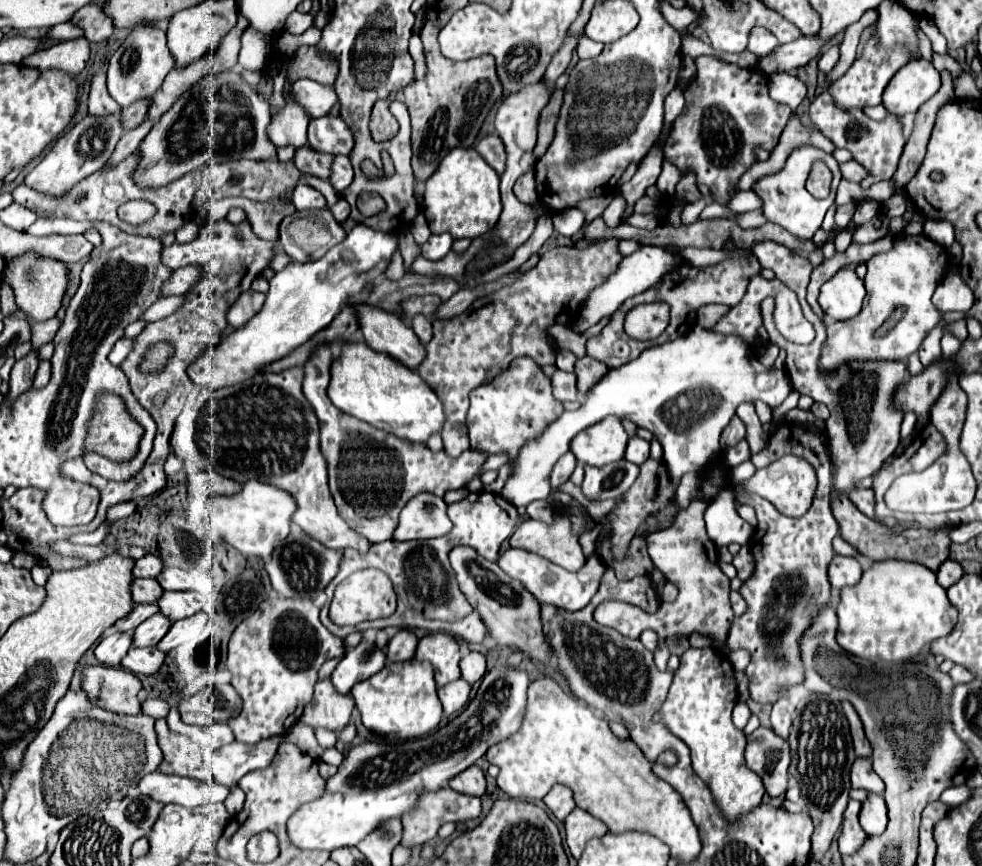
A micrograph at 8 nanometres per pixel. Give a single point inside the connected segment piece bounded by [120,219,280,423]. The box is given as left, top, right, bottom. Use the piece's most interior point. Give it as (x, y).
(227, 253)

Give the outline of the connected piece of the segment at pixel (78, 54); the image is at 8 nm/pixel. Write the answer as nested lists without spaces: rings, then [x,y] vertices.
[[[80,37],[80,39],[64,41],[60,45],[44,49],[44,51],[38,51],[38,53],[22,59],[22,63],[26,67],[34,67],[38,71],[58,69],[64,73],[70,71],[70,75],[78,75],[86,67],[88,55],[90,55],[88,41],[84,37]]]

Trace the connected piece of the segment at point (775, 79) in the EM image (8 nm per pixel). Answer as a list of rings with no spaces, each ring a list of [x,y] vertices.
[[[774,73],[770,75],[770,97],[796,109],[806,97],[806,85],[790,73]]]

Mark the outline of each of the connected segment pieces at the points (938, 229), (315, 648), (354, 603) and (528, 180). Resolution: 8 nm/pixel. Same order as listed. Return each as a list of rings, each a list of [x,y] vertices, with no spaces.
[[[926,221],[924,223],[924,235],[934,239],[934,243],[938,243],[946,249],[954,243],[954,229],[946,221]]]
[[[270,597],[270,599],[264,599],[264,601],[258,605],[258,609],[256,609],[250,617],[246,617],[246,619],[234,629],[234,633],[232,633],[232,637],[230,637],[230,643],[228,643],[228,661],[226,661],[226,667],[228,667],[228,671],[232,673],[232,687],[238,691],[238,695],[240,695],[240,699],[242,699],[242,711],[240,711],[240,715],[238,715],[236,719],[230,719],[230,721],[228,721],[228,727],[236,733],[236,739],[242,741],[242,743],[258,743],[258,741],[262,741],[262,739],[266,739],[266,737],[288,733],[290,727],[292,727],[292,723],[296,723],[296,721],[300,719],[304,707],[313,699],[314,686],[318,679],[318,669],[322,667],[322,663],[324,663],[326,659],[332,659],[332,657],[336,657],[336,655],[342,655],[342,653],[344,653],[344,641],[338,639],[336,635],[330,635],[330,631],[320,623],[320,619],[318,619],[318,607],[316,607],[310,599],[286,599],[286,597]]]
[[[368,568],[352,573],[336,587],[334,599],[330,603],[330,621],[336,625],[358,625],[362,621],[390,617],[394,609],[396,609],[396,595],[392,589],[392,581],[384,571]]]
[[[526,173],[518,179],[518,183],[514,185],[514,195],[518,197],[518,201],[522,203],[534,203],[536,201],[536,189],[534,189],[534,173]]]

